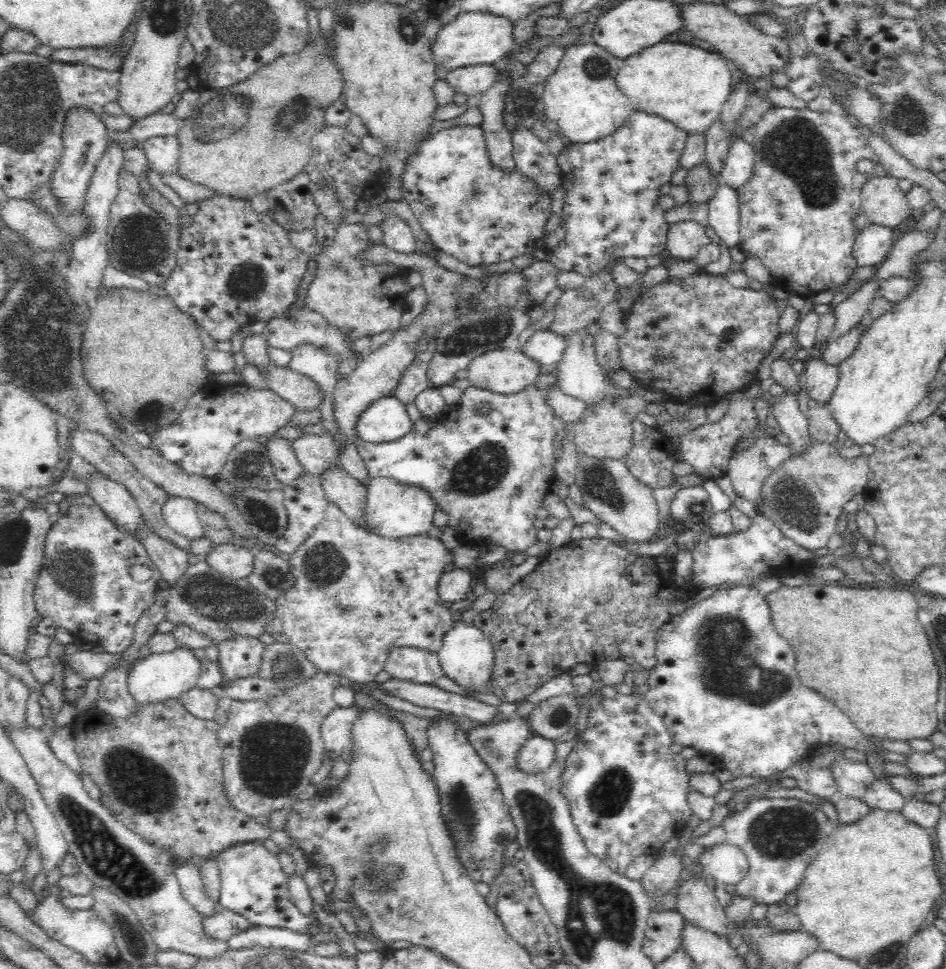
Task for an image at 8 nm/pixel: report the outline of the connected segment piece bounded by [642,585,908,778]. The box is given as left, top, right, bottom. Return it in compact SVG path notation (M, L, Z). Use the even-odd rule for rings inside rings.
M740 586L735 587L718 588L708 598L700 600L693 606L688 607L685 612L679 613L674 617L671 617L657 632L655 636L655 657L656 664L649 670L649 690L642 694L644 700L650 708L654 710L656 714L663 717L664 724L670 732L672 742L678 742L684 746L692 746L696 748L699 755L711 761L716 770L728 770L735 777L766 777L778 772L782 772L797 763L801 763L807 757L810 757L814 750L817 750L821 745L832 745L839 743L845 748L854 748L868 754L871 758L872 753L876 752L885 763L896 762L896 764L902 764L908 767L908 756L905 754L899 754L898 752L888 752L888 750L882 750L878 746L875 746L869 739L864 737L852 721L842 714L842 711L838 710L826 697L822 696L818 691L813 688L808 688L805 684L802 684L800 677L797 673L796 656L792 652L792 647L788 646L788 643L783 638L780 638L776 633L775 627L772 623L772 611L769 607L768 601L765 596L759 593L759 590L755 586Z

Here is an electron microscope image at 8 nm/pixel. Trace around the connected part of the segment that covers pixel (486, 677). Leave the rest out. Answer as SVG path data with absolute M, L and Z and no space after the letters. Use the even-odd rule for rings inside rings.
M459 619L450 632L446 632L440 650L437 652L443 675L464 686L468 692L490 692L493 679L495 654L492 643L478 631L472 623L463 623Z

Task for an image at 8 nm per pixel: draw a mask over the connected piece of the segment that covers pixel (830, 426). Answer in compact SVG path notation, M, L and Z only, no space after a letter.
M805 390L799 394L798 404L801 413L807 418L809 433L813 440L822 444L834 444L840 429L829 407L812 401Z

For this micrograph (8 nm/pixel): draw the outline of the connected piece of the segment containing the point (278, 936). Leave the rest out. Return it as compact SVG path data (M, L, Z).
M252 926L230 936L226 943L230 949L252 947L292 948L300 952L311 950L308 933L294 932L287 928L270 928L269 926Z

